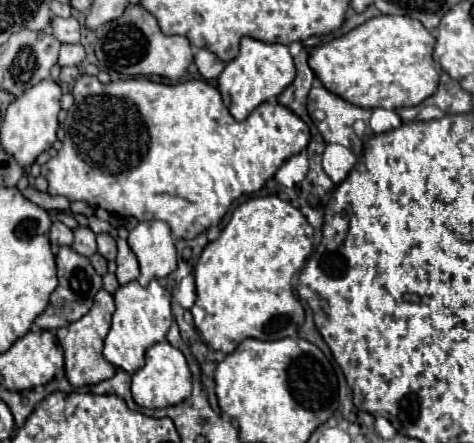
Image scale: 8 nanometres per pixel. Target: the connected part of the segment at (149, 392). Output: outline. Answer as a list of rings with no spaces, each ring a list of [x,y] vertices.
[[[167,340],[153,344],[145,352],[145,366],[133,374],[131,384],[133,400],[143,408],[165,408],[175,406],[191,396],[191,372],[181,350],[171,346]]]

